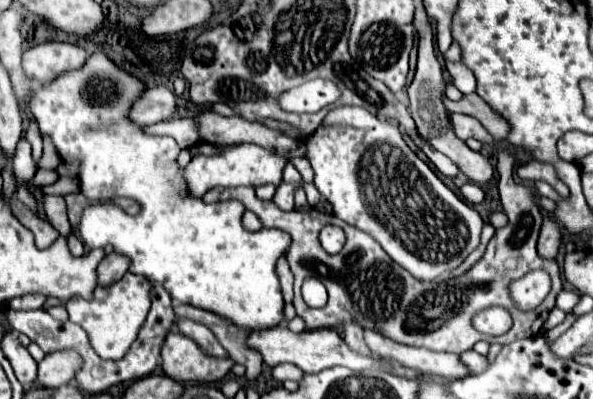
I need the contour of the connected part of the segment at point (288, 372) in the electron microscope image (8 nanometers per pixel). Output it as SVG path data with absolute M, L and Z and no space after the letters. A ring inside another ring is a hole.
M282 363L282 365L278 365L278 367L274 367L272 369L272 375L274 375L274 379L276 381L286 381L286 379L292 379L292 381L300 381L302 379L302 375L304 375L304 371L300 369L300 367L296 367L296 365L292 365L292 363Z

